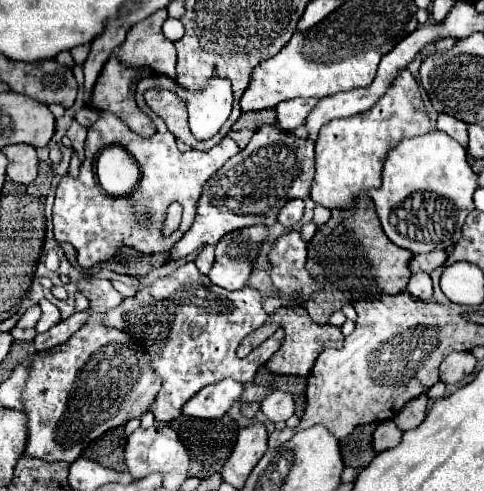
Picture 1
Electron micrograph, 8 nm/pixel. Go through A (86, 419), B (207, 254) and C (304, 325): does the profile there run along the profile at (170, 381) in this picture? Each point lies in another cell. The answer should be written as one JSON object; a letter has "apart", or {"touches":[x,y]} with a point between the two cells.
{"A":{"touches":[143,349]},"B":{"touches":[199,269]},"C":{"touches":[279,346]}}

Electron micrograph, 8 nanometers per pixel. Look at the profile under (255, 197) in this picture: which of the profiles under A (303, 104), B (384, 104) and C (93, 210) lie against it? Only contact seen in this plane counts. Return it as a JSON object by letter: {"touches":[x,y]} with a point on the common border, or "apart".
{"A":{"touches":[284,129]},"B":{"touches":[315,168]},"C":{"touches":[200,195]}}

